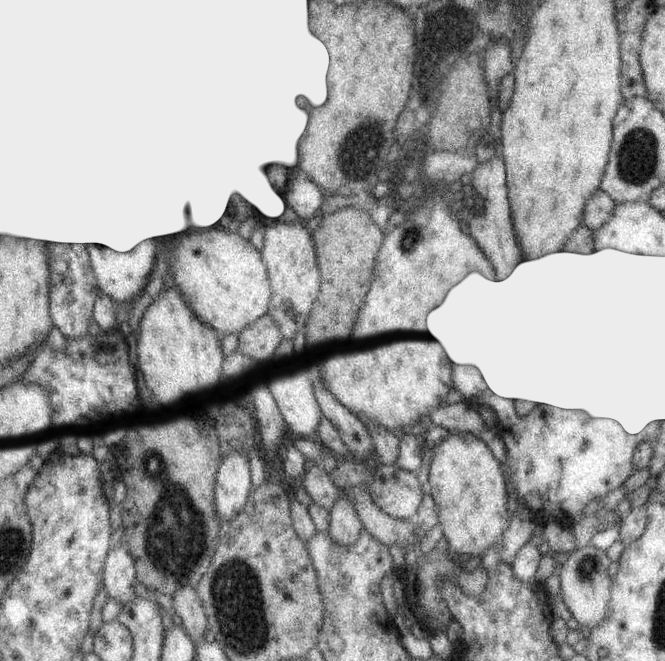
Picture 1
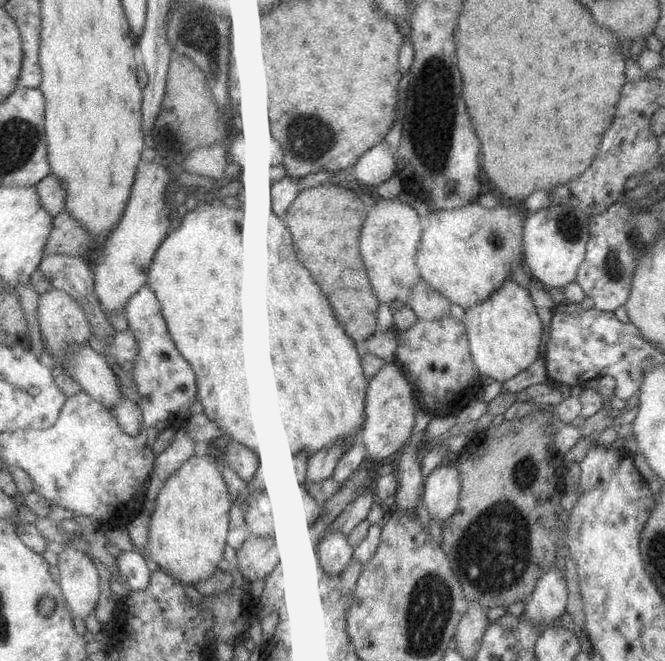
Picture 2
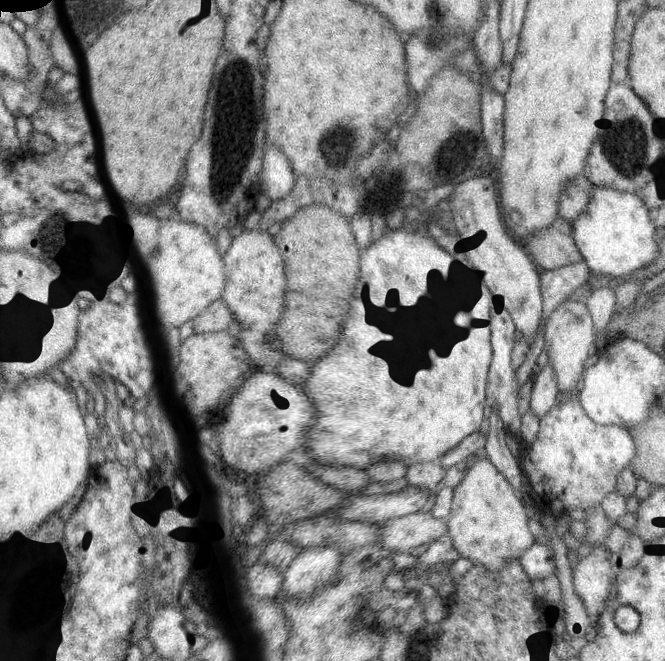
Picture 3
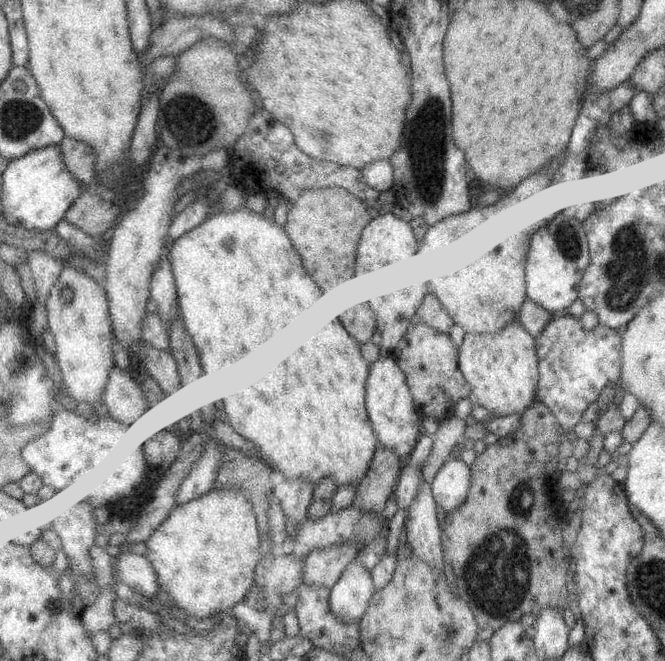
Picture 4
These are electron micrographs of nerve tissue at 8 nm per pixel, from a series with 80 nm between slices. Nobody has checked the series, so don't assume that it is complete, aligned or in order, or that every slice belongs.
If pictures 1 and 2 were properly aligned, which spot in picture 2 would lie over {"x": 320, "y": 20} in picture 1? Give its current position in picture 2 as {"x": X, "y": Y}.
{"x": 351, "y": 6}

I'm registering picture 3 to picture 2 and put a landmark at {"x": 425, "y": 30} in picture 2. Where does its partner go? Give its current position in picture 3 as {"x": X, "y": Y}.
{"x": 248, "y": 22}

